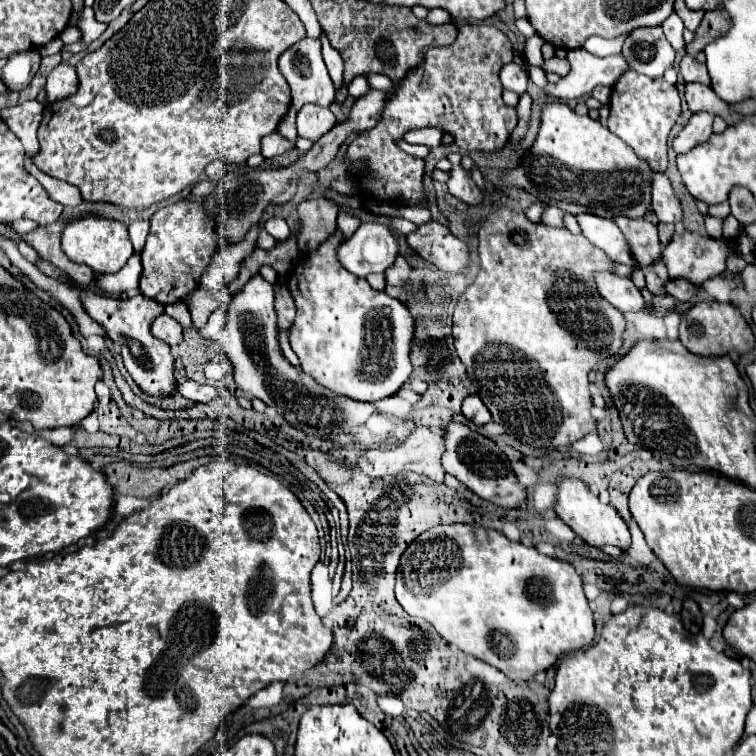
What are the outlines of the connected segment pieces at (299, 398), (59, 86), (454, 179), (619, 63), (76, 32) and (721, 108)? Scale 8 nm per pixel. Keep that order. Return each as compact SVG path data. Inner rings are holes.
M254 275L244 285L244 289L232 297L226 309L228 321L224 331L220 333L220 339L216 339L216 345L220 351L226 353L234 367L234 381L238 389L252 393L266 405L280 409L280 413L290 425L308 425L308 435L316 437L350 433L354 427L362 425L370 415L374 415L372 403L360 403L342 395L334 395L326 387L318 385L300 367L288 363L278 345L274 287L264 281L262 275Z
M60 63L48 73L48 79L46 79L48 101L66 99L66 97L74 95L76 89L78 89L78 75L72 65Z
M452 165L448 173L450 173L450 179L446 181L446 185L454 197L462 199L468 205L478 205L482 201L482 193L474 183L470 171L466 171L462 165Z
M572 49L568 51L566 59L570 63L570 73L556 85L546 85L546 91L560 99L578 99L590 95L590 91L598 85L612 87L616 79L620 79L620 75L628 71L622 55L600 59L584 49Z
M66 27L66 31L60 33L60 39L66 45L68 43L78 43L78 41L82 41L82 31L78 27Z
M686 83L686 103L688 109L692 113L700 113L700 111L708 111L712 115L720 115L728 125L733 125L734 121L738 121L742 115L732 113L728 109L728 105L710 89L710 85L702 85L702 83Z

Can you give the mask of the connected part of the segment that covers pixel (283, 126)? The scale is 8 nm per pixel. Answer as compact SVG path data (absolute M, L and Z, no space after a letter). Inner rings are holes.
M292 105L288 107L288 111L286 111L286 115L282 117L282 121L280 121L280 125L278 125L276 131L278 131L282 137L286 137L288 141L296 143L296 139L298 139L298 133L296 133L296 111L292 111Z

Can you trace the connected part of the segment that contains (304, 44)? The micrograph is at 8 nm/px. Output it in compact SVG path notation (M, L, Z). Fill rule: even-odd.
M304 37L300 43L294 43L292 47L288 47L278 59L280 71L282 71L282 75L286 77L290 89L292 89L292 105L296 109L300 109L306 103L316 103L316 105L328 107L334 101L336 91L334 91L332 79L328 75L328 69L326 69L324 61L322 61L320 47L322 47L322 43L318 39Z

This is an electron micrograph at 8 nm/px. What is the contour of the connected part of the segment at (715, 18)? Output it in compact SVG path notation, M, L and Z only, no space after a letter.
M708 11L700 23L700 27L694 33L694 39L686 45L688 55L698 55L710 41L718 39L728 31L728 15L726 11Z

